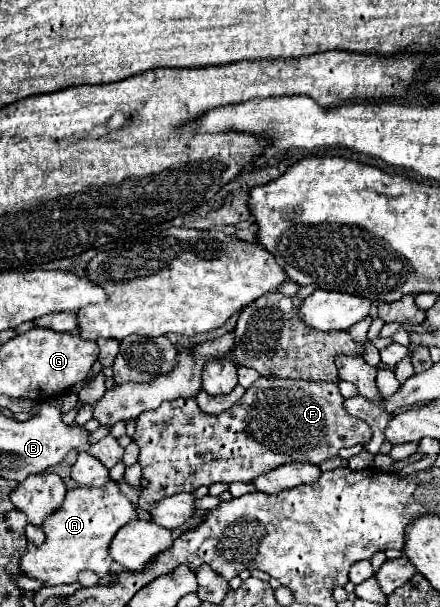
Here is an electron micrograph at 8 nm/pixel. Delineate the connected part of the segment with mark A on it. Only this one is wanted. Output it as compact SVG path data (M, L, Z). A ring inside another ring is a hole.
M109 481L107 487L99 489L71 489L67 491L65 503L43 523L47 541L41 547L29 545L27 553L21 557L21 569L27 577L39 579L45 585L75 583L79 573L93 571L99 579L109 575L113 559L109 555L109 545L115 533L129 521L137 521L135 505L119 491L117 481Z

